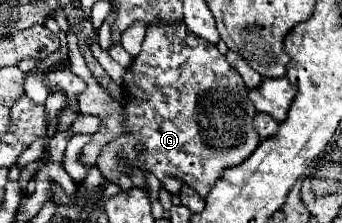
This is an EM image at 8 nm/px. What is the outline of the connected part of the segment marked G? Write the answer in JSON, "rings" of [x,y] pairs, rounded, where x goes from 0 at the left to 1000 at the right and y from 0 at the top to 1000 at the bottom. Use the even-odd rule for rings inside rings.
{"rings":[[[532,103],[532,112],[439,112],[439,121],[433,121],[433,139],[427,139],[427,175],[421,175],[421,193],[415,193],[415,238],[409,238],[409,247],[386,274],[386,291],[374,300],[374,327],[368,327],[368,345],[363,345],[363,381],[357,381],[357,399],[363,399],[363,471],[368,471],[368,570],[380,570],[386,596],[333,623],[327,641],[307,650],[292,682],[345,686],[345,713],[351,713],[345,717],[345,753],[339,749],[336,762],[330,762],[325,709],[313,713],[287,700],[289,758],[295,713],[319,722],[301,735],[304,749],[298,762],[307,771],[301,785],[336,825],[345,821],[351,785],[374,785],[374,749],[398,749],[398,758],[409,758],[409,767],[450,776],[450,785],[462,794],[474,848],[485,848],[491,865],[526,865],[526,839],[532,839],[532,830],[550,830],[550,839],[573,848],[579,874],[602,883],[602,874],[614,865],[614,839],[649,794],[649,767],[655,767],[655,758],[702,740],[702,731],[719,722],[719,713],[743,686],[743,668],[760,650],[760,605],[754,605],[754,587],[737,570],[737,543],[743,543],[743,525],[749,525],[754,498],[743,489],[743,462],[725,444],[725,399],[719,399],[708,345],[696,336],[690,309],[678,309],[678,300],[667,291],[667,274],[655,265],[655,247],[649,247],[626,202],[591,184],[585,166],[567,166],[567,157],[544,130],[538,103]],[[398,641],[421,641],[421,650],[433,659],[421,695],[398,695],[398,677],[392,677],[392,650],[398,650]]]}

